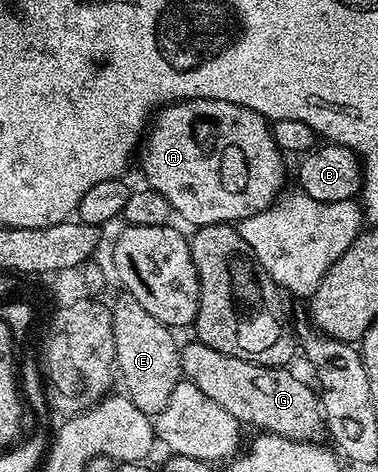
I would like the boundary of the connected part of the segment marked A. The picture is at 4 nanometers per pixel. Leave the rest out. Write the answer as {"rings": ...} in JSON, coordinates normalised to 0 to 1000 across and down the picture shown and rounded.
{"rings":[[[521,208],[466,212],[423,227],[397,256],[373,331],[376,322],[386,396],[431,413],[452,430],[455,451],[503,479],[646,466],[725,432],[751,405],[749,379],[759,373],[759,356],[749,350],[754,331],[722,292],[706,248],[616,216]]]}

